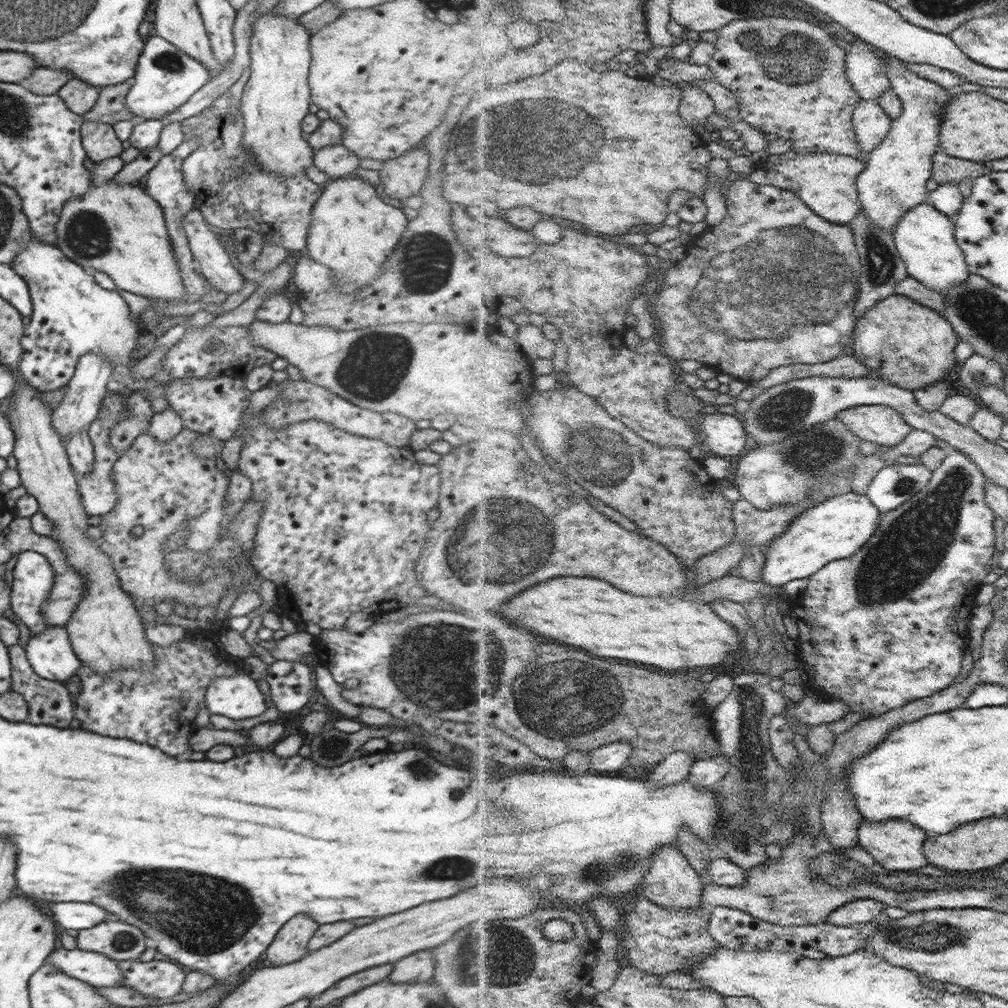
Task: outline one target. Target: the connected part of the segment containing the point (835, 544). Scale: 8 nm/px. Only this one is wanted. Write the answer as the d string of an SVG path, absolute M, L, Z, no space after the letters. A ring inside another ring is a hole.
M853 490L803 512L786 534L766 547L766 582L778 587L786 586L792 580L814 576L832 561L855 557L878 532L883 516L870 495Z

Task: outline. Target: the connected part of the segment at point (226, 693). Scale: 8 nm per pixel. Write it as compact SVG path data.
M244 673L212 681L206 689L205 704L211 714L236 721L260 716L270 707L264 686Z

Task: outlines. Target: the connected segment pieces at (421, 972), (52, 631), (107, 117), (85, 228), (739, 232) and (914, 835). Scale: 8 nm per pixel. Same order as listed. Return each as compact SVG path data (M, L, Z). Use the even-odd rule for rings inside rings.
M426 949L396 961L387 980L393 983L421 983L430 981L433 974L432 949Z
M47 625L38 634L30 636L25 653L32 670L40 677L59 683L69 681L69 678L81 667L80 659L72 650L71 642L64 626Z
M131 80L100 88L98 100L94 106L82 115L83 120L93 120L94 122L104 122L106 124L116 124L122 120L141 120L134 113L129 111L125 105L125 98L128 94Z
M109 180L105 184L97 186L92 185L89 192L84 193L82 197L67 200L67 203L64 203L62 212L60 213L58 222L56 223L56 239L58 239L56 247L68 259L86 268L88 271L98 271L107 274L115 282L118 289L145 297L150 301L169 300L170 302L176 302L176 300L182 300L182 298L186 296L186 287L183 285L182 275L180 275L180 267L178 267L178 261L176 261L176 255L174 255L174 249L172 249L170 237L168 237L168 231L166 231L164 213L162 212L160 205L145 190L142 190L142 188L138 186L128 183L117 183L117 181Z
M750 177L730 183L727 203L728 216L718 226L709 227L693 239L687 248L687 257L679 264L666 265L659 276L660 290L650 305L657 328L662 328L663 354L679 360L699 360L716 373L732 374L744 382L758 382L766 379L775 369L796 363L818 364L830 362L844 354L844 348L853 345L855 330L859 322L856 313L861 296L863 259L859 251L856 232L850 226L829 221L820 216L799 194L774 185L762 185Z
M888 820L888 822L864 822L859 832L861 846L864 846L882 866L890 870L913 871L928 865L925 852L928 832L914 822ZM864 828L864 830L862 830Z

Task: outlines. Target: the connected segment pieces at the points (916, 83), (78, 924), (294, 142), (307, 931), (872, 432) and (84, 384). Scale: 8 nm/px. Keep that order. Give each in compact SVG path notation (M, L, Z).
M889 54L887 63L892 87L901 96L905 109L903 115L895 120L883 144L868 156L867 169L859 178L859 189L864 213L873 218L874 226L896 234L903 218L930 196L926 181L934 172L935 152L942 145L943 113L951 104L954 91L922 78L896 56Z
M52 902L50 914L62 931L68 928L79 931L106 920L115 920L115 914L109 914L91 902Z
M274 8L258 16L251 28L253 32L249 48L250 77L245 84L240 104L244 119L243 145L256 157L261 169L269 173L278 173L281 177L295 177L313 169L315 149L301 133L302 121L309 113L308 108L311 104L311 88L308 84L309 68L312 63L309 49L311 36L298 18L284 16L277 13Z
M298 914L296 918L290 918L276 933L274 940L266 949L266 958L273 966L282 966L305 957L308 941L318 930L319 924L306 914Z
M862 405L854 407L839 414L839 417L860 435L863 440L871 440L879 442L882 446L888 446L890 448L898 447L899 444L906 441L911 432L915 429L907 421L905 415L903 415L897 408L888 405Z
M86 353L78 359L74 375L67 383L68 389L64 398L54 408L52 413L52 426L56 429L62 442L65 442L72 433L87 429L97 417L101 400L108 393L106 383L112 380L112 364L108 361L106 357L102 357L96 353Z

